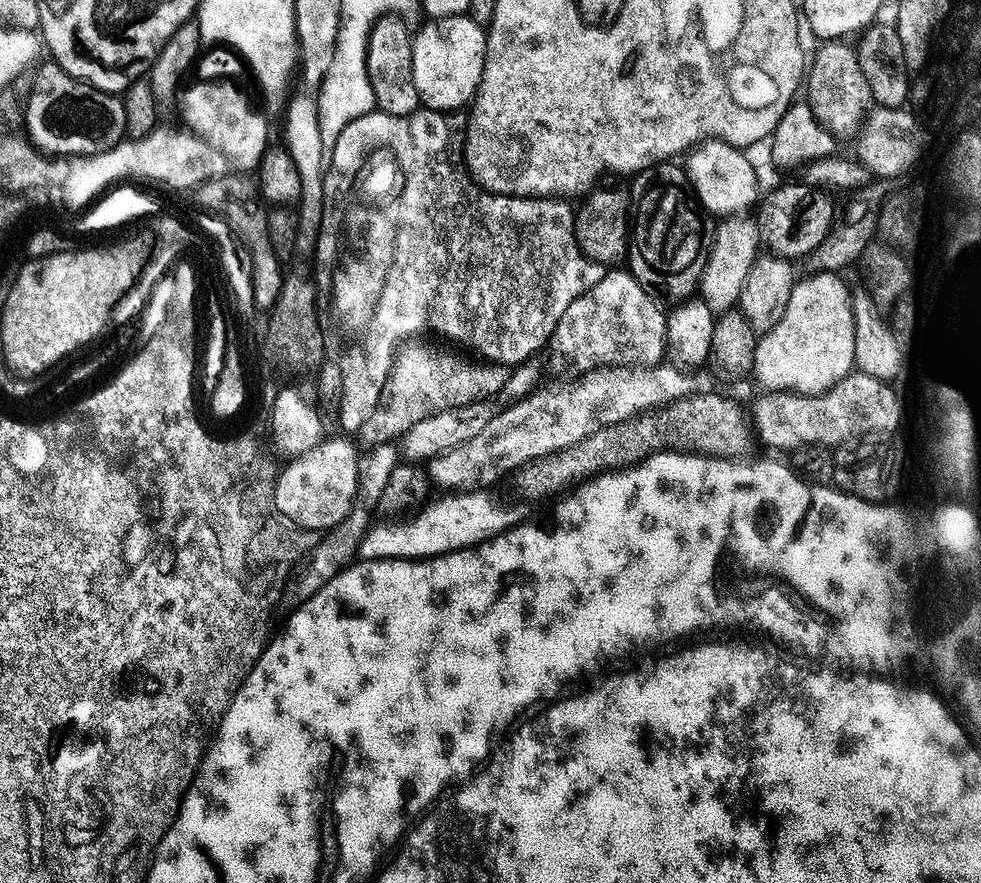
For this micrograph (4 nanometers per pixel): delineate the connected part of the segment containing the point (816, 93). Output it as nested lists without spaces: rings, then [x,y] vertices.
[[[828,42],[810,64],[806,76],[806,92],[812,103],[810,112],[816,116],[833,137],[852,136],[864,124],[864,111],[870,108],[868,83],[860,70],[857,49],[847,48],[844,42]]]

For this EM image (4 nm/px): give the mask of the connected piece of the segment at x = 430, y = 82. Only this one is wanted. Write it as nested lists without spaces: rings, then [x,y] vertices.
[[[471,15],[455,16],[450,20],[433,20],[425,23],[425,25],[425,28],[420,33],[415,33],[412,46],[412,73],[414,74],[414,82],[418,86],[421,105],[433,112],[443,112],[445,114],[452,114],[455,108],[465,107],[464,109],[467,109],[475,101],[476,95],[480,91],[480,84],[484,81],[484,67],[486,66],[486,58],[488,57],[488,34],[485,25],[474,22]]]

